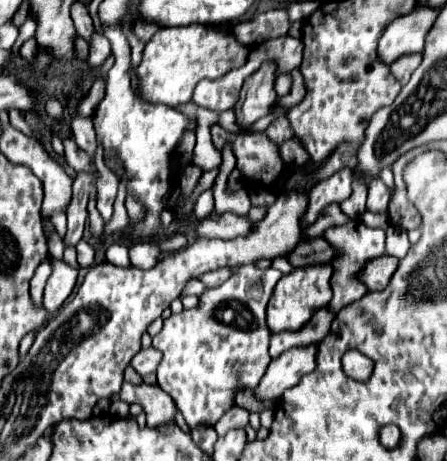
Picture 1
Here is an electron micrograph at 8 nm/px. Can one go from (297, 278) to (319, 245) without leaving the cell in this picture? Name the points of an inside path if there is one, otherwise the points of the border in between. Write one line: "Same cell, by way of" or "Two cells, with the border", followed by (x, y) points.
Two cells, with the border (294, 267), (298, 268), (303, 266), (310, 266)

